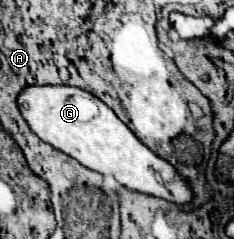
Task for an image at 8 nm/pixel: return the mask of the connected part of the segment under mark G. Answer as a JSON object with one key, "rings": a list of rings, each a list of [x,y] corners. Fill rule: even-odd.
{"rings":[[[35,85],[27,87],[19,95],[17,103],[21,107],[21,115],[39,139],[77,159],[83,167],[101,175],[111,175],[117,183],[131,191],[161,197],[175,205],[187,205],[193,201],[195,195],[187,179],[169,161],[145,147],[135,133],[93,93],[69,85]]]}

